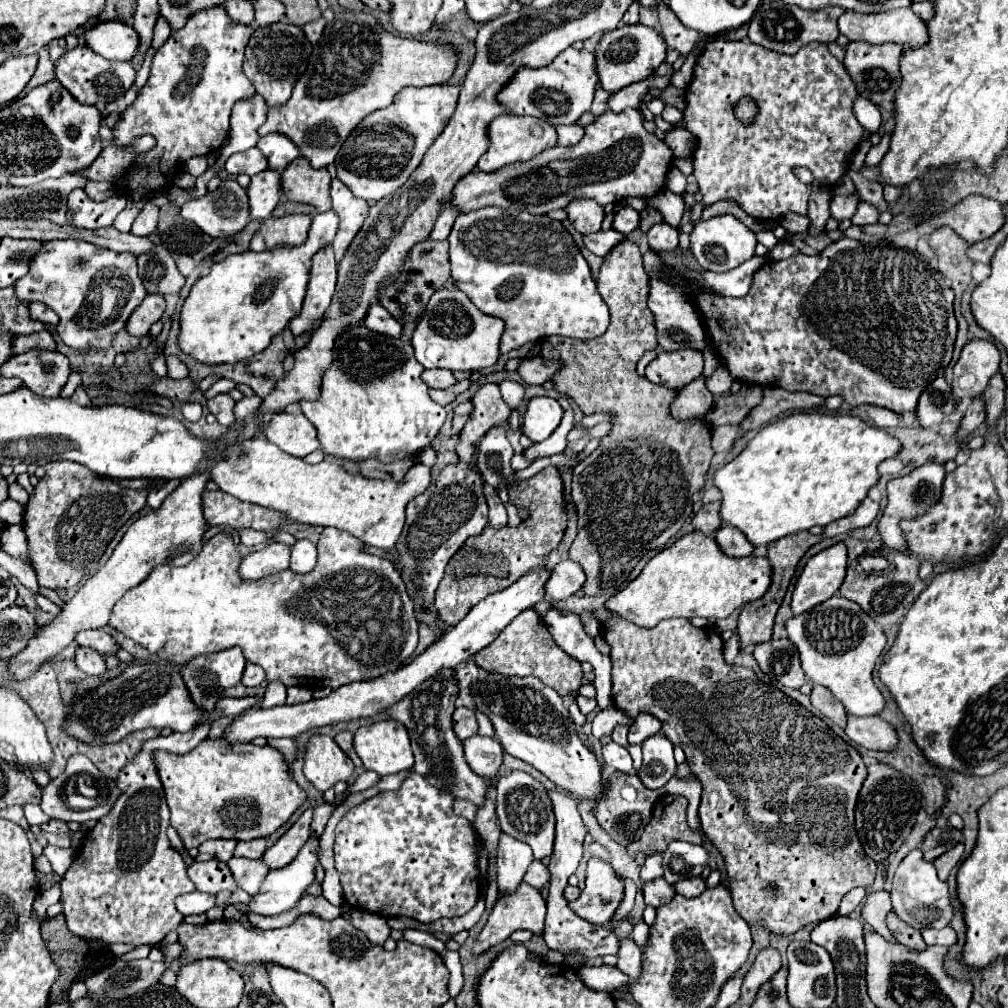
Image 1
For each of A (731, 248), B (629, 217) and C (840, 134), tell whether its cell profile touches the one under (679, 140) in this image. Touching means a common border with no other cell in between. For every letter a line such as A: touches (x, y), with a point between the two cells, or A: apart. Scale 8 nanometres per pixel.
A: apart
B: apart
C: touches (694, 138)

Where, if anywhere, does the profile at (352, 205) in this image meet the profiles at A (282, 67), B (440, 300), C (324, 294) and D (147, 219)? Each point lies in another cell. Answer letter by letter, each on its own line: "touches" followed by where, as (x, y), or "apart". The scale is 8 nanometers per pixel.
A: apart
B: apart
C: touches (333, 253)
D: apart

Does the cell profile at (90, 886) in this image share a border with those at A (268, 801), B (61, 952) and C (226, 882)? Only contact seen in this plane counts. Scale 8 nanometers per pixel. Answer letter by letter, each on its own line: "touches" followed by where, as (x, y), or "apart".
A: touches (160, 779)
B: touches (71, 930)
C: touches (190, 879)

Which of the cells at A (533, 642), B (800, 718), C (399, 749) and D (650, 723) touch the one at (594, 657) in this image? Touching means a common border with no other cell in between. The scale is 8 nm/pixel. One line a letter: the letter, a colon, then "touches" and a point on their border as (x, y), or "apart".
A: touches (556, 643)
B: touches (610, 678)
C: apart
D: apart

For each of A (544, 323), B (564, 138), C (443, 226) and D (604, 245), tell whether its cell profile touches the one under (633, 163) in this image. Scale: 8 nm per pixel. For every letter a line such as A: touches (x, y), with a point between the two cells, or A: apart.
A: touches (505, 208)
B: touches (574, 143)
C: touches (455, 207)
D: apart

